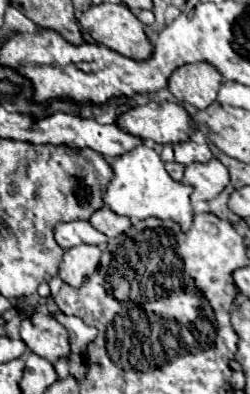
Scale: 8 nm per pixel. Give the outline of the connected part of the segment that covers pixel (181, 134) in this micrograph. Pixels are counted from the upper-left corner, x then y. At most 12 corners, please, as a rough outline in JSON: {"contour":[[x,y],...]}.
{"contour":[[149,101],[115,119],[153,143],[187,141],[191,117],[179,103]]}

